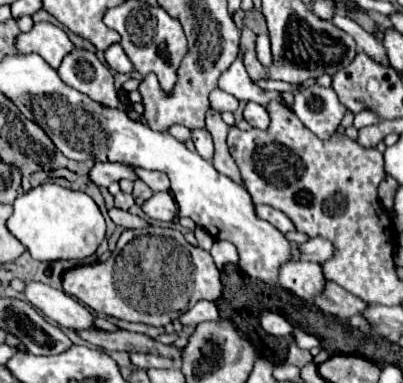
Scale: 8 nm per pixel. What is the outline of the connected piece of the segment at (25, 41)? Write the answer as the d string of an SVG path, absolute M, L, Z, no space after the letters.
M38 22L26 34L16 38L16 48L20 54L38 54L42 56L52 68L58 68L64 56L74 50L74 44L66 36L64 30L50 22Z

